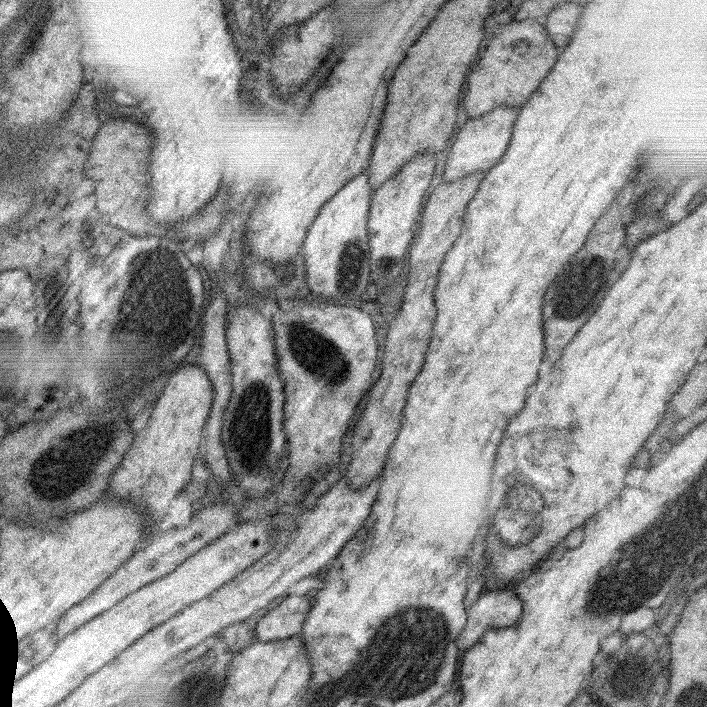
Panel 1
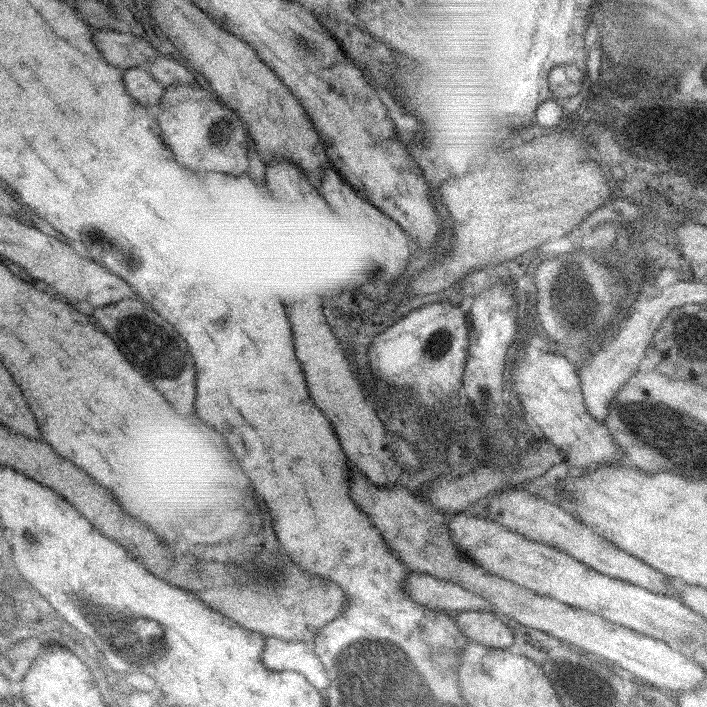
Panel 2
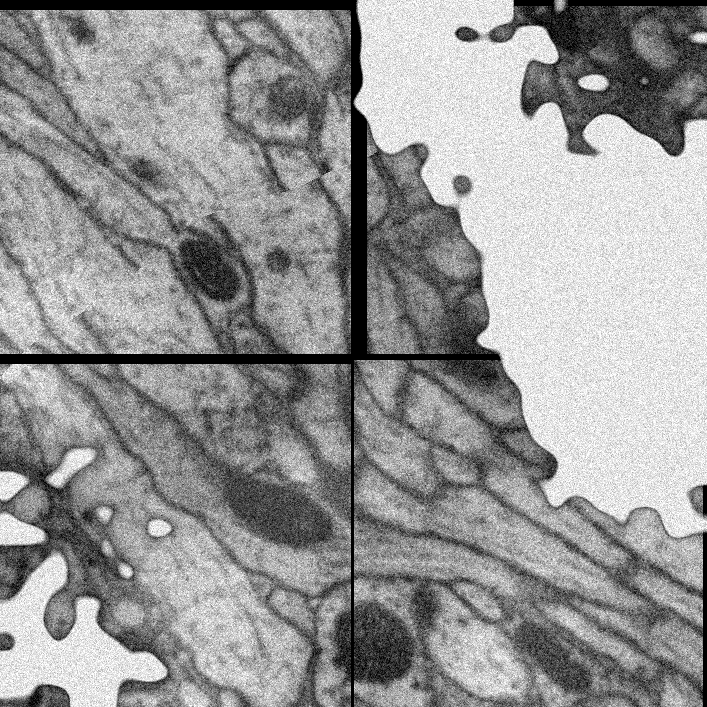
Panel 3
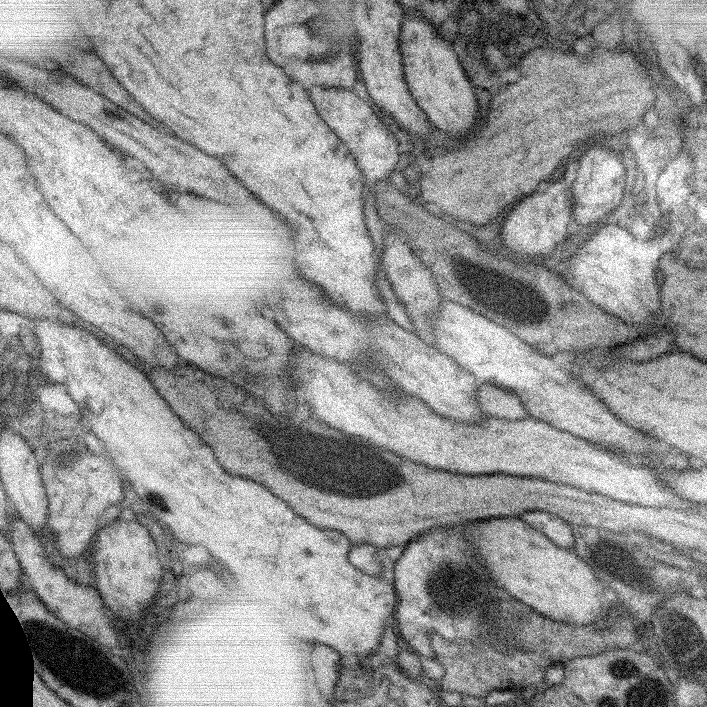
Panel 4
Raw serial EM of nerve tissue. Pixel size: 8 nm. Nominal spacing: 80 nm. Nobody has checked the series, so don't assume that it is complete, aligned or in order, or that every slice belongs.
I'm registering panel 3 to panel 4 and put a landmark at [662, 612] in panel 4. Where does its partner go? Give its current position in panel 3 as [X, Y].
[573, 697]

